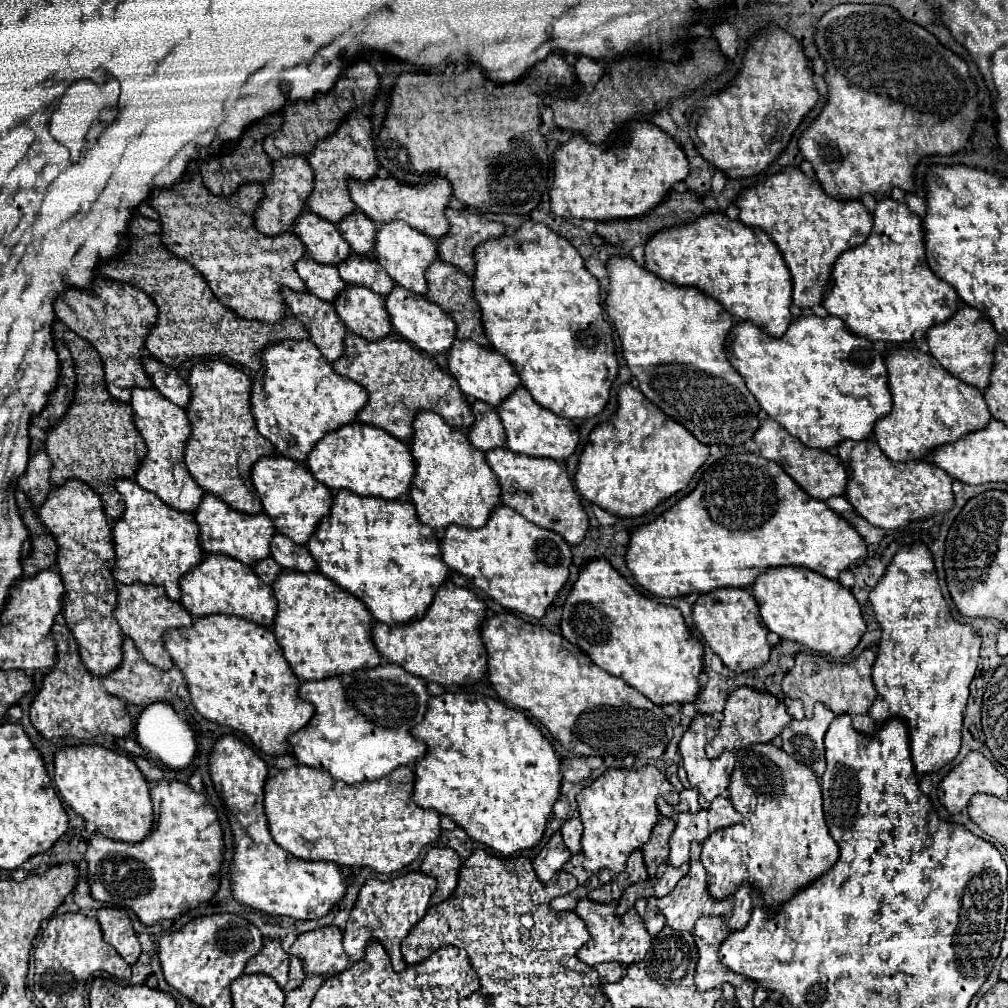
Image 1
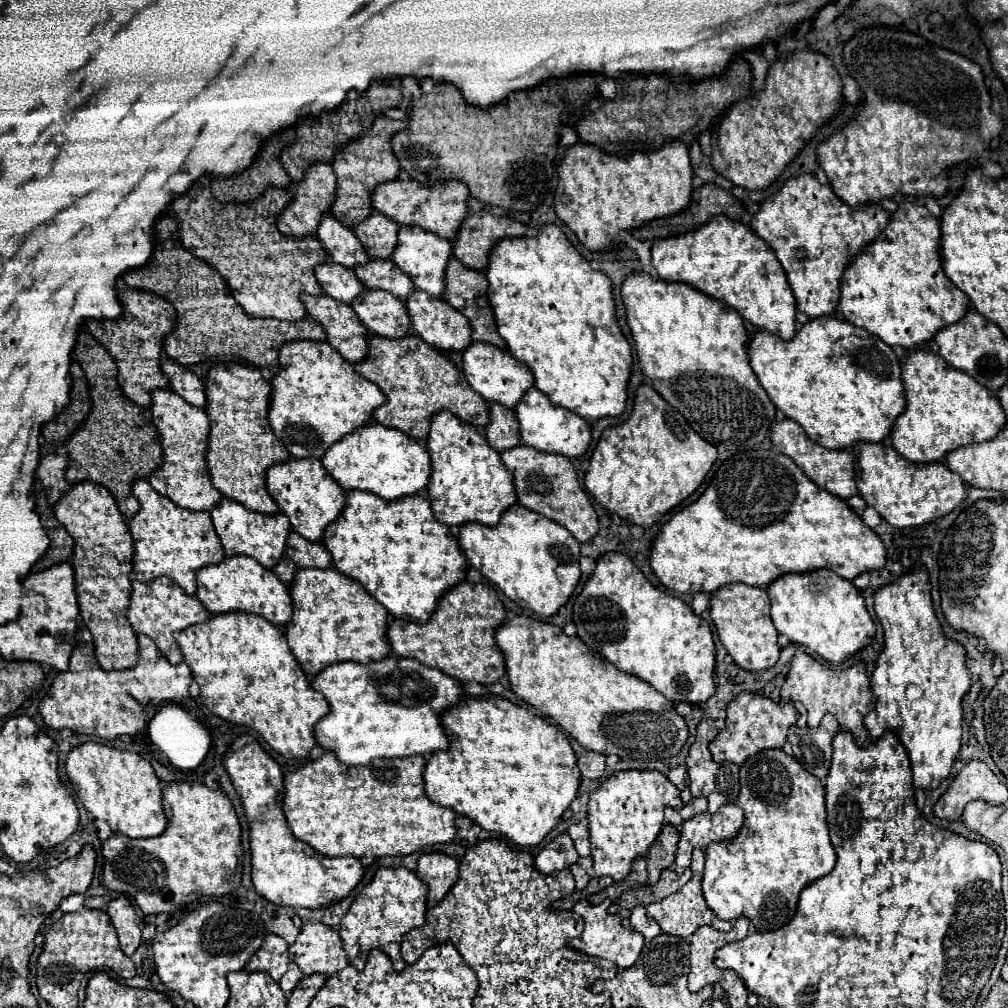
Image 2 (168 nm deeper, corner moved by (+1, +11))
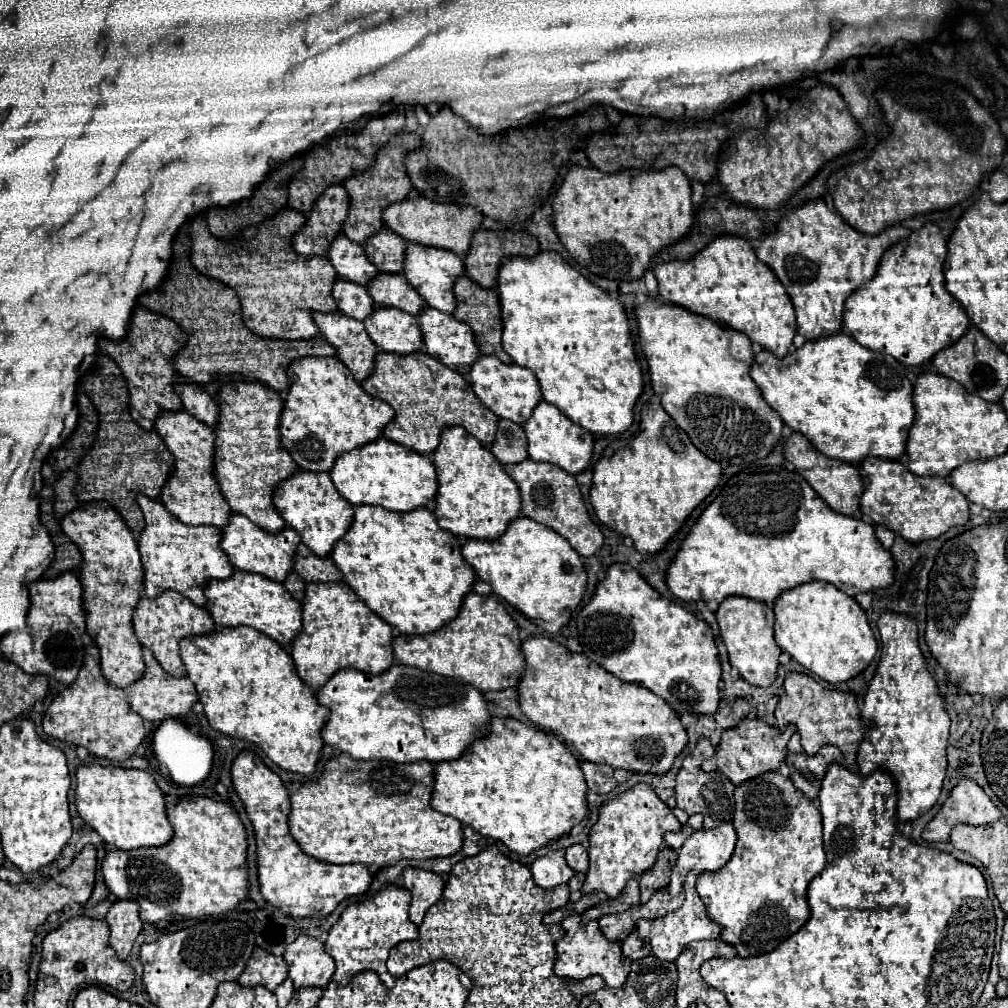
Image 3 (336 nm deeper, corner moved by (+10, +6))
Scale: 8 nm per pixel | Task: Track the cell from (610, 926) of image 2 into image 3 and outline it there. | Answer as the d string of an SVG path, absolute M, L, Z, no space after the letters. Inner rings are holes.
M569 915L561 927L565 929L565 939L557 941L557 961L555 961L555 973L559 977L571 977L571 979L585 979L589 975L601 975L609 987L621 987L629 975L629 959L623 959L621 945L617 941L609 941L601 929L599 923L593 919L589 923L581 923L579 915Z

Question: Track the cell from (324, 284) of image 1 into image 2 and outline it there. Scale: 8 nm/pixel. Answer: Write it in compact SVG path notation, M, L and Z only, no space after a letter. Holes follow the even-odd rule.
M322 264L316 268L314 274L322 290L344 304L352 304L366 290L364 284L356 278L354 270L342 268L340 264Z

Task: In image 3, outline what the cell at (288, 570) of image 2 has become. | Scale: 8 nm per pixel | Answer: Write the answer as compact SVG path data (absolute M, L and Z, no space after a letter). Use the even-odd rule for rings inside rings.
M289 573L287 575L287 579L285 579L285 589L297 599L297 601L301 601L303 599L303 589L305 589L305 581L297 575L297 573Z

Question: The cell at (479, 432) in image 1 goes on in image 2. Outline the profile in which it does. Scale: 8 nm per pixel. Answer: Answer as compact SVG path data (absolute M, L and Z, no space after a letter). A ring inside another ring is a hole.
M490 404L490 424L486 426L486 440L496 452L516 448L520 444L520 426L514 410L502 404Z

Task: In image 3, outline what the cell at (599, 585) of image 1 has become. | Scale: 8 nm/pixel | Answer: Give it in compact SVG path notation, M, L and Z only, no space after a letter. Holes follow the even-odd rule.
M615 563L607 567L605 579L597 583L589 603L575 611L575 623L583 653L621 681L647 687L655 695L663 697L679 715L693 711L697 711L697 715L715 713L719 703L717 683L721 679L721 665L711 627L675 601L661 597L631 565Z

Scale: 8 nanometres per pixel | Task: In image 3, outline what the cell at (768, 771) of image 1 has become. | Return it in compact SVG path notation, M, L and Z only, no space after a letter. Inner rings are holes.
M773 771L737 785L733 825L737 831L733 857L719 871L701 873L697 879L697 893L707 909L707 917L723 927L721 939L735 945L737 955L753 957L773 951L809 919L807 885L827 865L821 839L821 813L789 777Z

